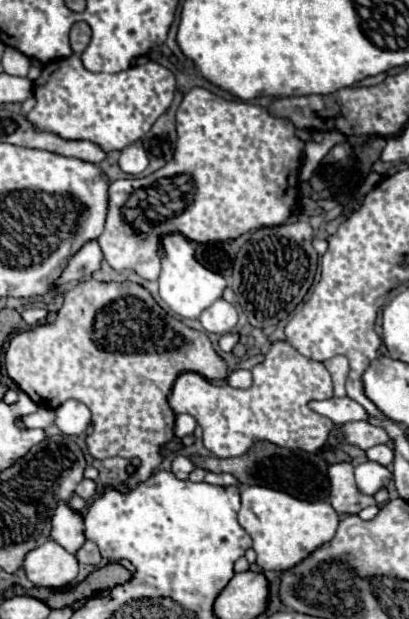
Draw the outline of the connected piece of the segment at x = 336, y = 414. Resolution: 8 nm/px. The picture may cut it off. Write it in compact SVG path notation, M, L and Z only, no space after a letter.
M348 395L346 397L332 397L326 401L312 401L310 407L320 413L326 415L328 419L332 419L334 423L342 425L348 421L360 421L360 419L368 419L364 407L356 401L352 401Z

